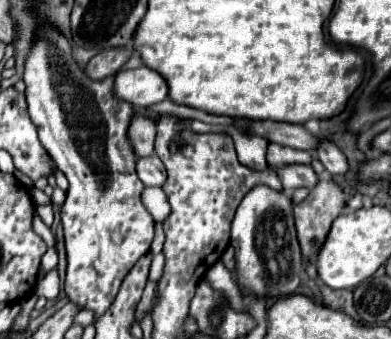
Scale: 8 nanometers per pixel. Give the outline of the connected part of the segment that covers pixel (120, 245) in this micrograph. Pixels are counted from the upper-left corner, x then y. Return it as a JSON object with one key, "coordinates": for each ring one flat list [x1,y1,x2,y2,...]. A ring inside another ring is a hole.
{"coordinates":[[50,27,40,31,26,59,24,83,30,117,38,127,40,143,70,181,70,187,66,191,68,197,62,205,62,227,68,259,64,291,74,305,94,311,94,319,102,317,108,311,124,275,150,249,154,237,154,219,140,201,144,185,136,175,134,147,130,145,128,137,130,121,134,119,136,111,132,105,126,105,112,97,112,81,114,77,90,81,84,71,74,63,68,39]]}

